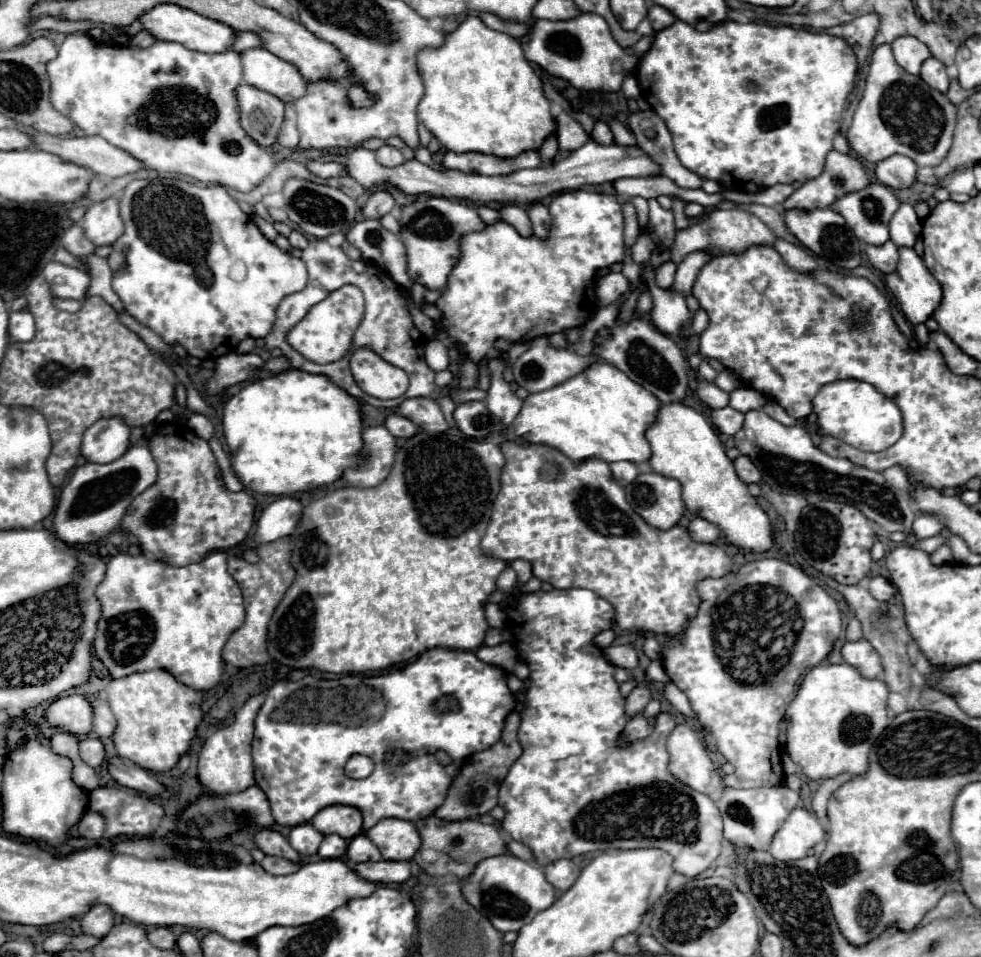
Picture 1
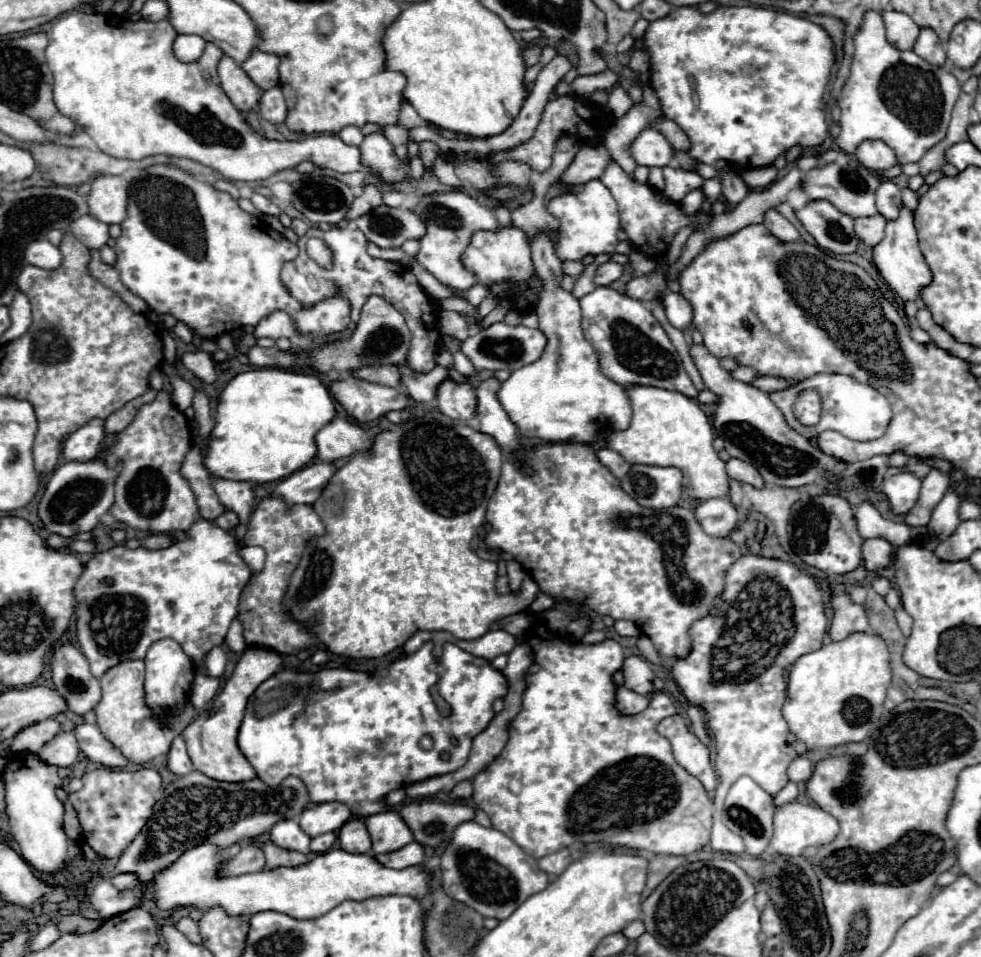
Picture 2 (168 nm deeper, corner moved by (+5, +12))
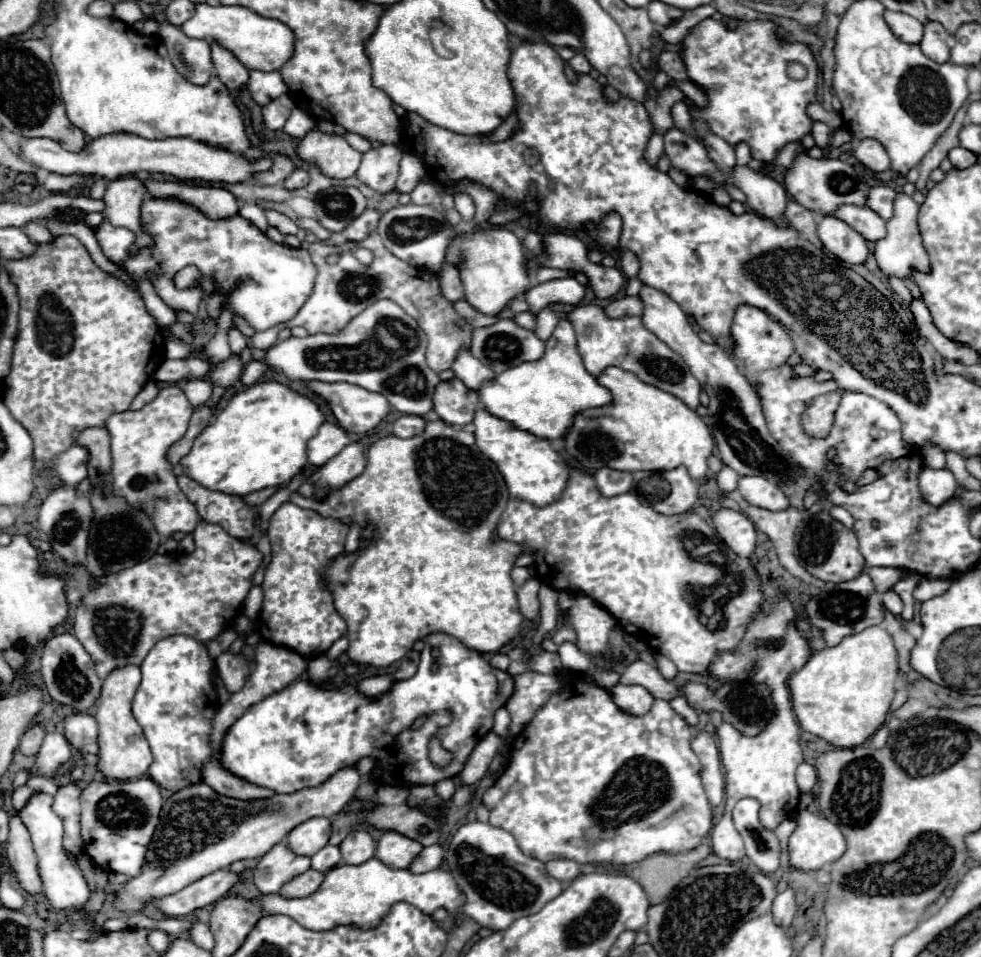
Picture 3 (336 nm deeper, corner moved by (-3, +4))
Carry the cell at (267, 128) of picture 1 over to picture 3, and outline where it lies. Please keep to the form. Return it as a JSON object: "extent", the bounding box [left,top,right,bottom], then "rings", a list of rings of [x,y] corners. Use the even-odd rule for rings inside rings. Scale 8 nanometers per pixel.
{"extent":[212,42,250,92],"rings":[[[212,42],[212,62],[214,62],[214,74],[222,80],[222,84],[230,92],[238,92],[246,86],[250,72],[242,66],[242,62],[238,62],[238,58],[234,58],[234,54],[218,46],[216,42]]]}

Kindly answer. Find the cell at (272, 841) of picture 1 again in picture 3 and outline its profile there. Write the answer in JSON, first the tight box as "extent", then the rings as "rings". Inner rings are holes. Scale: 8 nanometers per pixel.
{"extent":[280,868,324,898],"rings":[[[310,868],[310,870],[306,870],[306,872],[294,876],[292,880],[288,880],[288,882],[280,888],[280,894],[282,894],[282,896],[288,896],[288,898],[308,896],[308,894],[312,894],[312,892],[320,886],[322,878],[324,878],[322,872]]]}

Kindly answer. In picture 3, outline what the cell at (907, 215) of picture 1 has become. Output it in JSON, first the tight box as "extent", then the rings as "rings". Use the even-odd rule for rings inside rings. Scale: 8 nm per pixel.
{"extent":[868,186,896,220],"rings":[[[874,186],[870,190],[868,208],[872,208],[884,220],[890,220],[894,216],[894,198],[896,192],[890,186]]]}

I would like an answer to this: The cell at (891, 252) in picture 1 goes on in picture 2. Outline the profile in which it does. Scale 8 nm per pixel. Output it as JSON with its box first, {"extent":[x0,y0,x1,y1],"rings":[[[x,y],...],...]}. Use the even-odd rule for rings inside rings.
{"extent":[854,214,886,246],"rings":[[[876,214],[876,216],[870,216],[870,218],[856,218],[854,226],[856,226],[858,238],[862,242],[866,242],[868,246],[876,246],[884,238],[886,218],[882,218],[882,214]]]}

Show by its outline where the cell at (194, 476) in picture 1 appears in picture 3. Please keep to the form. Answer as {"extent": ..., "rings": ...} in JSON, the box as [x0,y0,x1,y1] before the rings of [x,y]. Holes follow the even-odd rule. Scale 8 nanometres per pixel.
{"extent":[106,386,200,538],"rings":[[[168,386],[162,388],[156,400],[146,404],[142,410],[112,414],[106,422],[112,436],[112,494],[124,498],[132,508],[146,512],[156,532],[166,538],[176,532],[188,534],[200,522],[196,506],[178,488],[172,464],[166,458],[172,444],[186,434],[192,412],[194,408],[186,394],[178,386]]]}

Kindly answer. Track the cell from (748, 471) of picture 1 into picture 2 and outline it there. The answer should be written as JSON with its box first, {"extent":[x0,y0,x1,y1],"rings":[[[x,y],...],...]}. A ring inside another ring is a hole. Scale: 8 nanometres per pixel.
{"extent":[726,458,764,488],"rings":[[[730,458],[726,462],[726,472],[732,480],[738,480],[742,484],[750,484],[754,488],[764,488],[764,482],[762,482],[762,476],[758,474],[758,470],[744,462],[744,460],[736,460],[736,458]]]}

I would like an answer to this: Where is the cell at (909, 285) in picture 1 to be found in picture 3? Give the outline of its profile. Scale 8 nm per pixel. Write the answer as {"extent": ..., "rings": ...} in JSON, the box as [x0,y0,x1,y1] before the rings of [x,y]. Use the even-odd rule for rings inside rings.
{"extent":[874,192,930,278],"rings":[[[900,192],[896,196],[896,202],[894,202],[894,216],[886,222],[886,228],[888,228],[888,234],[884,240],[878,240],[874,244],[874,256],[876,256],[876,262],[880,266],[880,270],[886,274],[886,276],[896,276],[896,278],[912,278],[914,276],[914,270],[918,272],[924,272],[928,274],[930,272],[930,262],[928,262],[928,254],[926,254],[926,248],[922,244],[922,236],[920,236],[920,230],[918,230],[918,204],[912,200],[912,196]]]}

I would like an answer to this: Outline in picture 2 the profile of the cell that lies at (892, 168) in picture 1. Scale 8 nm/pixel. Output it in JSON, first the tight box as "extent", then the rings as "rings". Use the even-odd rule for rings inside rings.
{"extent":[854,140,896,170],"rings":[[[866,140],[854,152],[868,170],[886,170],[896,164],[896,154],[880,140]]]}

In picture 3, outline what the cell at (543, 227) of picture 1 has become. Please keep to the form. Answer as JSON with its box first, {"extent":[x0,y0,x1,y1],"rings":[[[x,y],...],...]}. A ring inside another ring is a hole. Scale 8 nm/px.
{"extent":[478,318,614,440],"rings":[[[560,318],[560,322],[556,324],[556,330],[552,332],[552,336],[546,340],[546,354],[538,360],[538,362],[524,362],[522,366],[514,366],[514,370],[506,370],[506,374],[498,374],[494,380],[486,382],[480,390],[478,396],[484,404],[484,408],[502,418],[512,422],[516,428],[526,430],[538,438],[544,440],[564,440],[566,434],[572,430],[576,416],[582,410],[588,408],[600,408],[600,406],[612,406],[614,398],[610,394],[608,388],[604,388],[586,368],[582,362],[582,356],[578,352],[576,346],[576,334],[572,328],[572,322],[568,318]]]}

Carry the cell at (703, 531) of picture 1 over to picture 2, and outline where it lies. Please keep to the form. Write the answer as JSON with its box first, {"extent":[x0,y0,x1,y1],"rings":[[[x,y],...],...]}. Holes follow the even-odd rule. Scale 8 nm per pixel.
{"extent":[696,498,738,538],"rings":[[[710,498],[696,508],[696,518],[706,534],[726,538],[738,526],[738,512],[728,498]]]}

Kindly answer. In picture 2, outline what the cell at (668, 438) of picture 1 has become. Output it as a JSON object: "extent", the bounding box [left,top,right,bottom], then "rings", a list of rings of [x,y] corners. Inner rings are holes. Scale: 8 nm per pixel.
{"extent":[600,386,728,500],"rings":[[[626,386],[632,404],[632,422],[626,430],[610,432],[600,438],[606,448],[616,450],[630,464],[676,466],[684,474],[684,490],[690,498],[708,500],[724,498],[728,494],[726,464],[712,448],[714,432],[706,414],[696,400],[680,392],[662,390],[654,386]]]}

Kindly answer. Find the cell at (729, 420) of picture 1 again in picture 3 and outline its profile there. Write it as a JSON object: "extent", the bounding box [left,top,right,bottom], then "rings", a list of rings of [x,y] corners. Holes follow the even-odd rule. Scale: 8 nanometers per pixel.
{"extent":[536,304,700,408],"rings":[[[586,304],[586,306],[576,306],[574,312],[564,314],[554,312],[549,308],[544,308],[536,316],[536,336],[543,341],[548,340],[554,331],[560,318],[570,318],[576,330],[578,338],[578,350],[584,358],[584,366],[590,374],[600,376],[608,366],[618,366],[626,372],[634,372],[642,382],[652,384],[664,392],[674,394],[680,398],[686,406],[698,408],[700,406],[700,382],[692,376],[690,368],[682,360],[680,354],[676,354],[670,346],[666,346],[662,340],[658,340],[652,332],[646,330],[642,324],[640,316],[622,316],[622,318],[610,318],[602,306],[598,304]]]}

